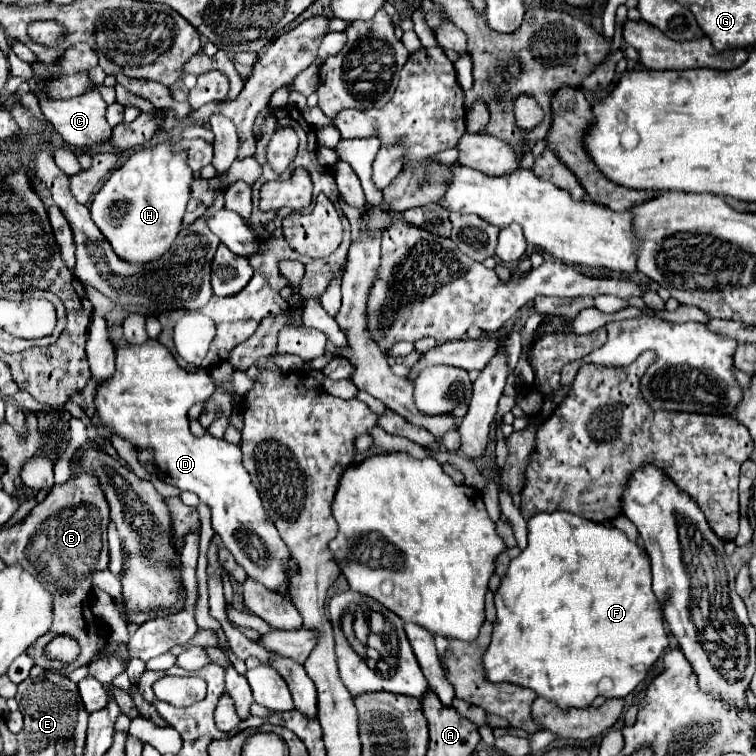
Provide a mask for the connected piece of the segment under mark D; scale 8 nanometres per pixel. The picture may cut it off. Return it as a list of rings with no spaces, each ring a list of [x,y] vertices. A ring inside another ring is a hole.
[[[148,339],[141,345],[126,345],[118,347],[116,351],[116,365],[114,377],[102,385],[100,391],[100,403],[98,403],[98,419],[102,425],[110,431],[120,433],[124,439],[128,439],[138,451],[144,447],[154,449],[158,475],[162,481],[176,485],[180,491],[192,491],[200,497],[202,503],[206,503],[212,511],[212,527],[220,535],[224,547],[234,555],[234,559],[246,569],[248,577],[254,581],[262,583],[270,591],[280,591],[290,587],[290,577],[288,577],[288,559],[290,559],[290,549],[286,543],[280,539],[274,523],[270,521],[266,509],[262,507],[262,499],[252,485],[252,477],[242,465],[242,451],[238,445],[232,445],[224,439],[214,439],[210,433],[204,437],[194,437],[190,433],[190,423],[188,423],[188,409],[198,403],[206,401],[214,393],[214,383],[210,375],[204,369],[198,369],[194,373],[184,371],[172,353],[158,343],[156,339]]]

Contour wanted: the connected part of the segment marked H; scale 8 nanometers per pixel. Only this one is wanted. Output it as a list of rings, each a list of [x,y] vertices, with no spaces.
[[[170,143],[132,151],[126,163],[114,169],[110,179],[92,197],[92,219],[118,257],[136,265],[146,265],[172,247],[190,199],[190,181],[192,171],[186,163],[186,155],[174,155]]]

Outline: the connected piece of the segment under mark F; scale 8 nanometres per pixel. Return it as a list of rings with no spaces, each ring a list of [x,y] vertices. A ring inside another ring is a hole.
[[[566,511],[540,513],[540,515],[534,515],[534,517],[528,519],[528,547],[516,559],[512,559],[508,573],[502,579],[502,585],[494,595],[494,603],[496,603],[498,617],[496,617],[496,623],[494,623],[490,647],[484,653],[486,677],[492,683],[514,683],[514,685],[520,685],[520,687],[528,687],[528,689],[536,691],[538,695],[558,703],[562,709],[566,709],[566,705],[588,707],[598,695],[604,697],[604,699],[614,699],[614,697],[622,699],[622,697],[630,695],[642,681],[646,681],[648,671],[652,669],[656,659],[670,645],[670,637],[668,637],[668,631],[664,627],[662,603],[652,593],[652,573],[650,573],[650,559],[648,559],[646,551],[638,543],[630,541],[616,527],[604,527],[600,523],[586,521],[586,519],[582,519],[574,513],[566,513]]]

